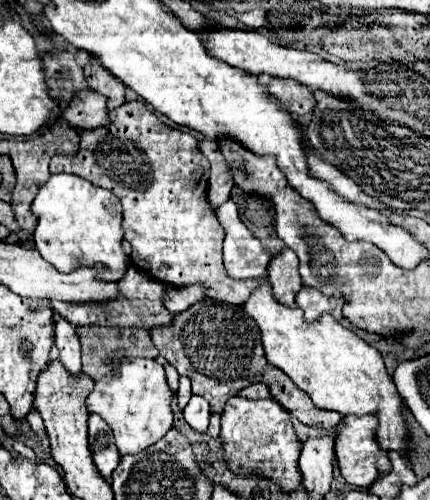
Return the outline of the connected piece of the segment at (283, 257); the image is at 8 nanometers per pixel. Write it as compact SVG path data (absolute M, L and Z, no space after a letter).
M283 249L269 263L269 283L273 289L273 297L287 305L295 307L295 295L301 289L299 277L299 261L291 249Z

